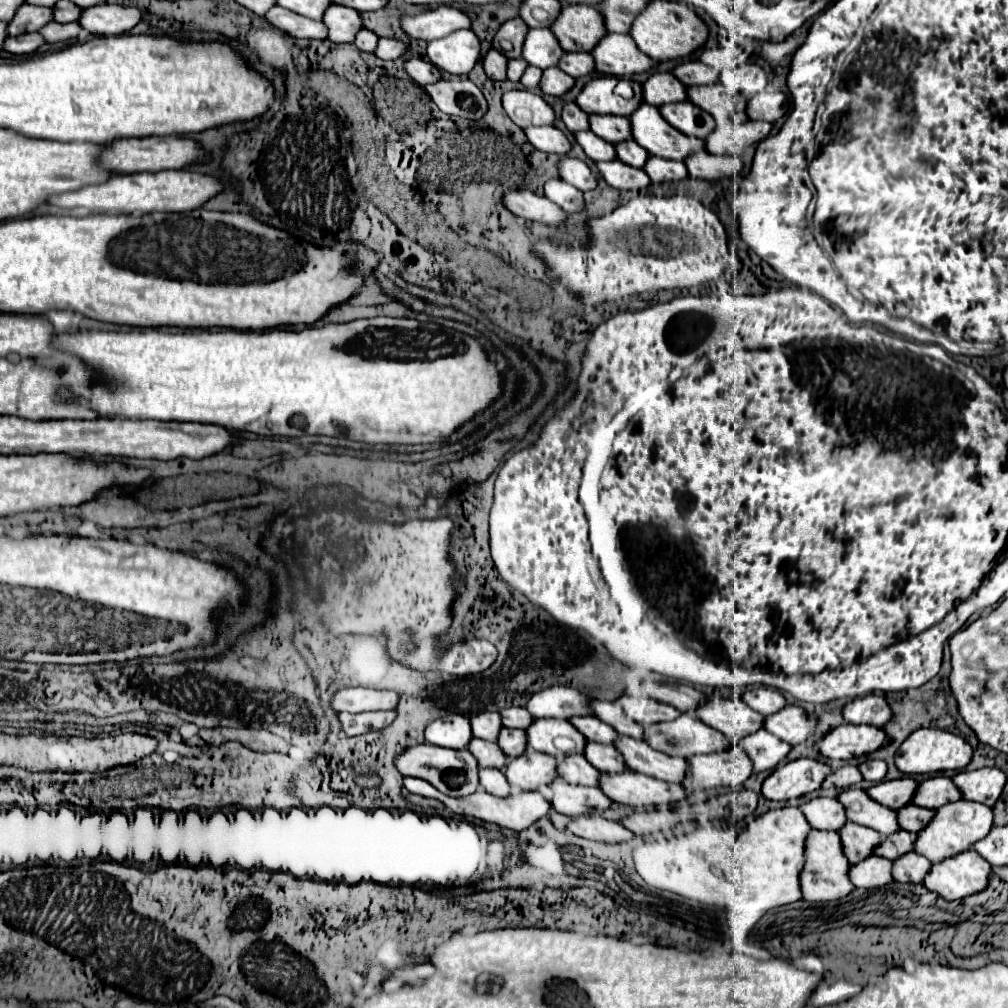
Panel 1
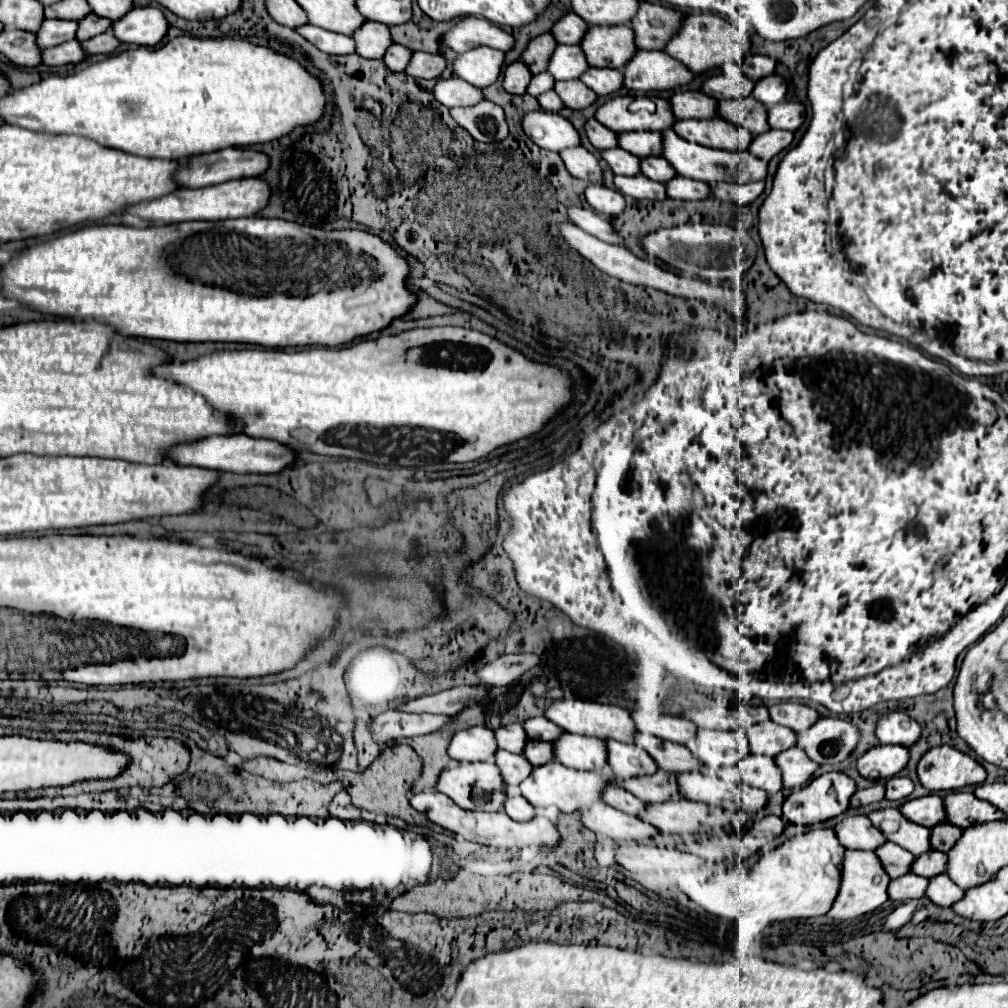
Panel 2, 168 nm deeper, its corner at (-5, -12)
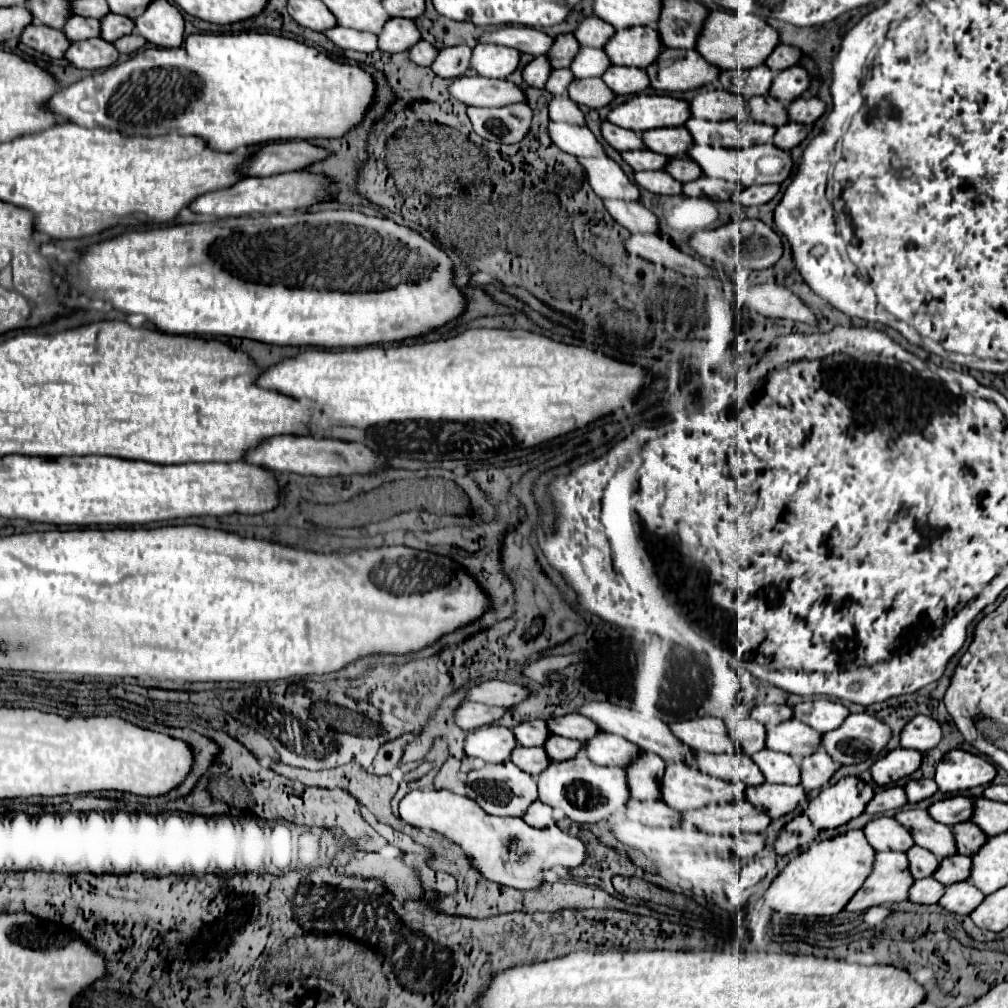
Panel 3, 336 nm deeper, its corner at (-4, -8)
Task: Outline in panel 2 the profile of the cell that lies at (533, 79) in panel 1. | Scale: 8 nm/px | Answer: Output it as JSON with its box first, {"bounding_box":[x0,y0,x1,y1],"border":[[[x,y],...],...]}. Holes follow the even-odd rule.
{"bounding_box":[537,90,565,112],"border":[[[549,90],[549,92],[541,94],[537,100],[539,100],[541,108],[543,108],[543,110],[547,110],[547,112],[561,112],[561,110],[565,108],[565,104],[561,102],[561,98],[559,98],[553,90]]]}

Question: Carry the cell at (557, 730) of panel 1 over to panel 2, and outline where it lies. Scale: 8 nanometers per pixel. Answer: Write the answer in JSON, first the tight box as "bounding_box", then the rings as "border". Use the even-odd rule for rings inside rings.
{"bounding_box":[555,732,605,772],"border":[[[565,732],[555,744],[555,760],[575,770],[601,772],[605,764],[605,740]]]}

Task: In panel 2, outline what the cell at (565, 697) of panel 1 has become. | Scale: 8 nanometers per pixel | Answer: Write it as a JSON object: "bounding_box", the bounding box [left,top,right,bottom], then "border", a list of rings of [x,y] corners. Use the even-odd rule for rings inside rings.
{"bounding_box":[545,700,637,742],"border":[[[559,700],[555,702],[545,716],[559,724],[565,732],[571,734],[585,734],[585,736],[597,736],[603,740],[621,740],[621,742],[633,742],[633,736],[637,732],[633,718],[629,710],[621,706],[611,706],[611,704],[597,704],[597,702],[587,702],[587,700]]]}

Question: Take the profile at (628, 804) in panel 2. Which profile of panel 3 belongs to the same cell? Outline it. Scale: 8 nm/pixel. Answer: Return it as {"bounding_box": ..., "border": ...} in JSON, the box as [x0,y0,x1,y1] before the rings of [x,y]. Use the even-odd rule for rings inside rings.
{"bounding_box":[628,800,678,826],"border":[[[628,800],[628,818],[640,820],[650,826],[678,826],[676,812],[668,808],[664,802],[648,802],[648,800]]]}

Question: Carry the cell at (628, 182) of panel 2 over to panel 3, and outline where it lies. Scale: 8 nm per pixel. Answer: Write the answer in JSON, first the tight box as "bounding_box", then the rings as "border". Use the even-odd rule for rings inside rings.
{"bounding_box":[634,170,682,194],"border":[[[656,170],[656,172],[636,172],[634,174],[634,182],[654,194],[680,194],[682,184],[672,180],[664,170]]]}

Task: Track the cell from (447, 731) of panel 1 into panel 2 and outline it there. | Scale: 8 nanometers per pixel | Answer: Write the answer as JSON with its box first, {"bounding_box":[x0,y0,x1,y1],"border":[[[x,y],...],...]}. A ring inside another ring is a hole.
{"bounding_box":[447,726,497,762],"border":[[[481,726],[461,730],[453,736],[447,752],[451,758],[459,762],[495,760],[495,752],[497,752],[495,732]]]}

